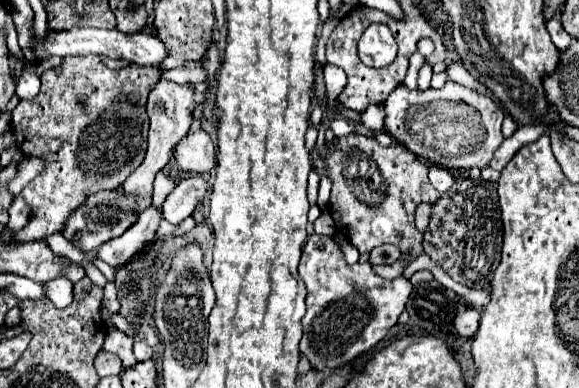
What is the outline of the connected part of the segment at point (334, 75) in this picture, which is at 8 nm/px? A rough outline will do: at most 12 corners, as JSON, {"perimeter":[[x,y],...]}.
{"perimeter":[[326,64],[324,82],[328,90],[328,104],[346,86],[342,68]]}

